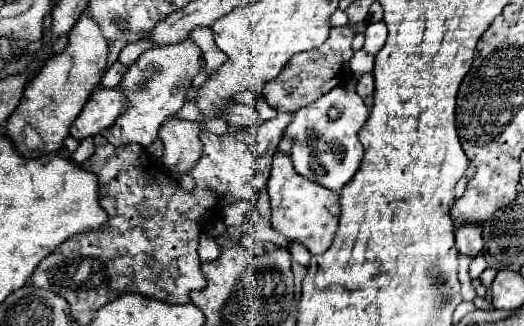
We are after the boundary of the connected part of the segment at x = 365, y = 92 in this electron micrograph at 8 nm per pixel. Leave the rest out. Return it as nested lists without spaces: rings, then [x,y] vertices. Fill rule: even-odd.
[[[363,74],[357,82],[357,94],[363,98],[365,106],[373,106],[373,74]]]

